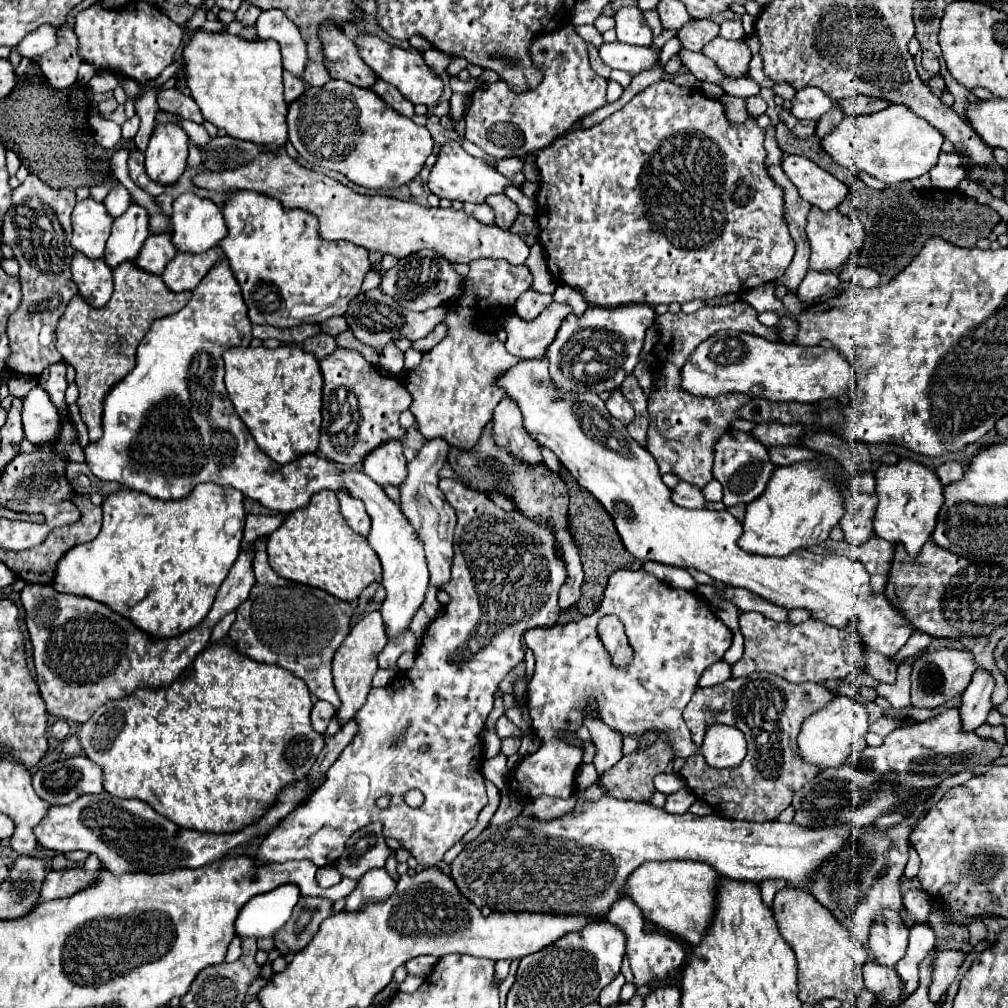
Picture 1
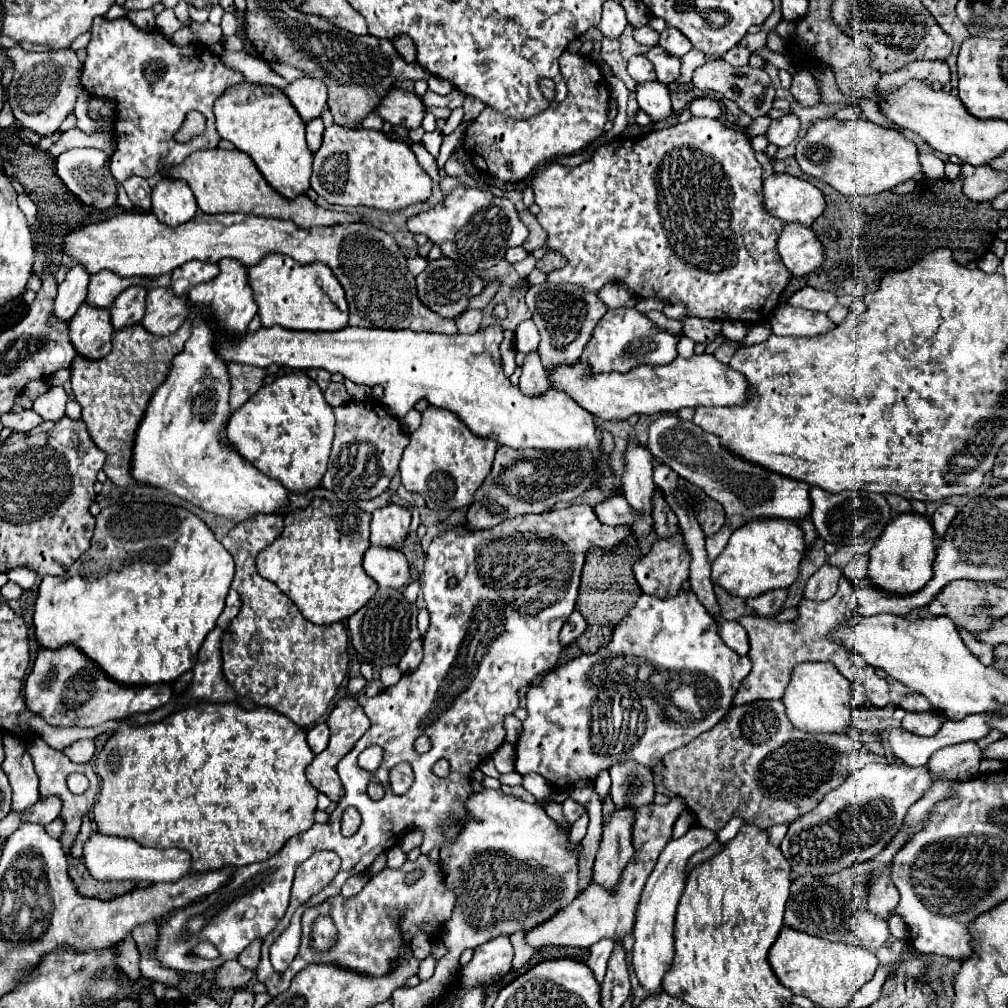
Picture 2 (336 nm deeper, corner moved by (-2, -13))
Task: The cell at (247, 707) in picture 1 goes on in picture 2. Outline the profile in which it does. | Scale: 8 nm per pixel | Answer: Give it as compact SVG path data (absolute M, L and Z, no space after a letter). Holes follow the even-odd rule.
M192 703L186 705L174 713L170 713L166 719L158 723L148 723L142 727L130 727L122 723L118 731L108 739L106 747L96 759L96 771L102 779L102 789L98 795L98 801L92 807L92 819L96 823L96 831L110 835L110 837L130 837L138 841L144 847L156 847L156 849L184 849L190 853L190 865L196 873L206 873L214 869L222 869L226 865L232 867L244 867L250 863L266 861L272 855L276 855L290 837L306 831L314 825L314 813L316 813L316 797L318 791L312 787L312 783L306 779L306 767L312 763L314 753L310 751L306 743L306 733L302 727L298 727L292 719L286 715L276 713L268 707L256 707L252 711L244 711L236 703L226 705L214 705L214 703Z

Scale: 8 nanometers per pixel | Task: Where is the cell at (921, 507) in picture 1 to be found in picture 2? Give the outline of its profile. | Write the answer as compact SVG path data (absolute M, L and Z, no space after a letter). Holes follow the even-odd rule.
M902 513L888 523L876 545L870 549L866 581L890 595L912 595L920 591L934 575L932 563L936 557L936 537L930 521L918 513Z

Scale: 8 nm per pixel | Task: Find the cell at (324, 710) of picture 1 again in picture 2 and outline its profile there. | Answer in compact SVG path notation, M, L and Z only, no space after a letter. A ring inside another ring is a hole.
M316 723L308 729L308 739L306 741L308 741L314 755L322 753L328 747L328 739L330 739L330 731L328 731L326 723Z

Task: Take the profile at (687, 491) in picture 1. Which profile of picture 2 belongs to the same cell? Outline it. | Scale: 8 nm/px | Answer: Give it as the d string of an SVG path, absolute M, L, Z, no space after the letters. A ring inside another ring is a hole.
M610 495L606 499L602 499L596 507L594 507L596 517L604 523L604 525L632 525L636 513L632 511L632 507L628 505L628 501L622 495Z

